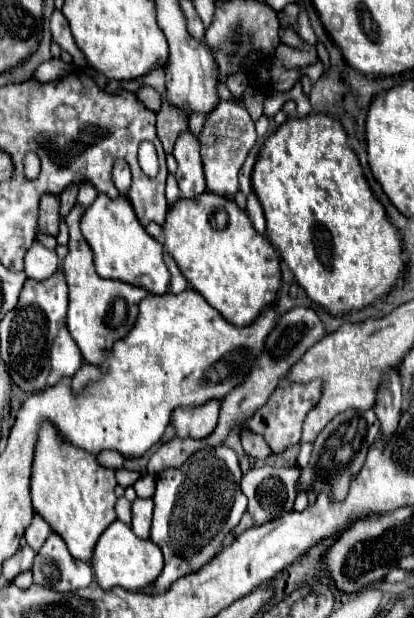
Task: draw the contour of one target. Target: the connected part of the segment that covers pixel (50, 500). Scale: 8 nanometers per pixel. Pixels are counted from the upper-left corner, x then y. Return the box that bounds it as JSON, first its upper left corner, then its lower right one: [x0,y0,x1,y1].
[32,420,116,562]

